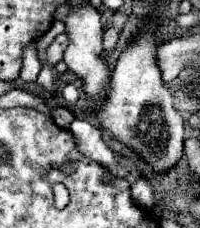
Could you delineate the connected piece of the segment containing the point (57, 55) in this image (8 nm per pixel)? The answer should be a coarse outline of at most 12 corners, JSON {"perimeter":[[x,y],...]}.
{"perimeter":[[62,34],[46,48],[46,60],[50,66],[62,60],[66,38]]}

